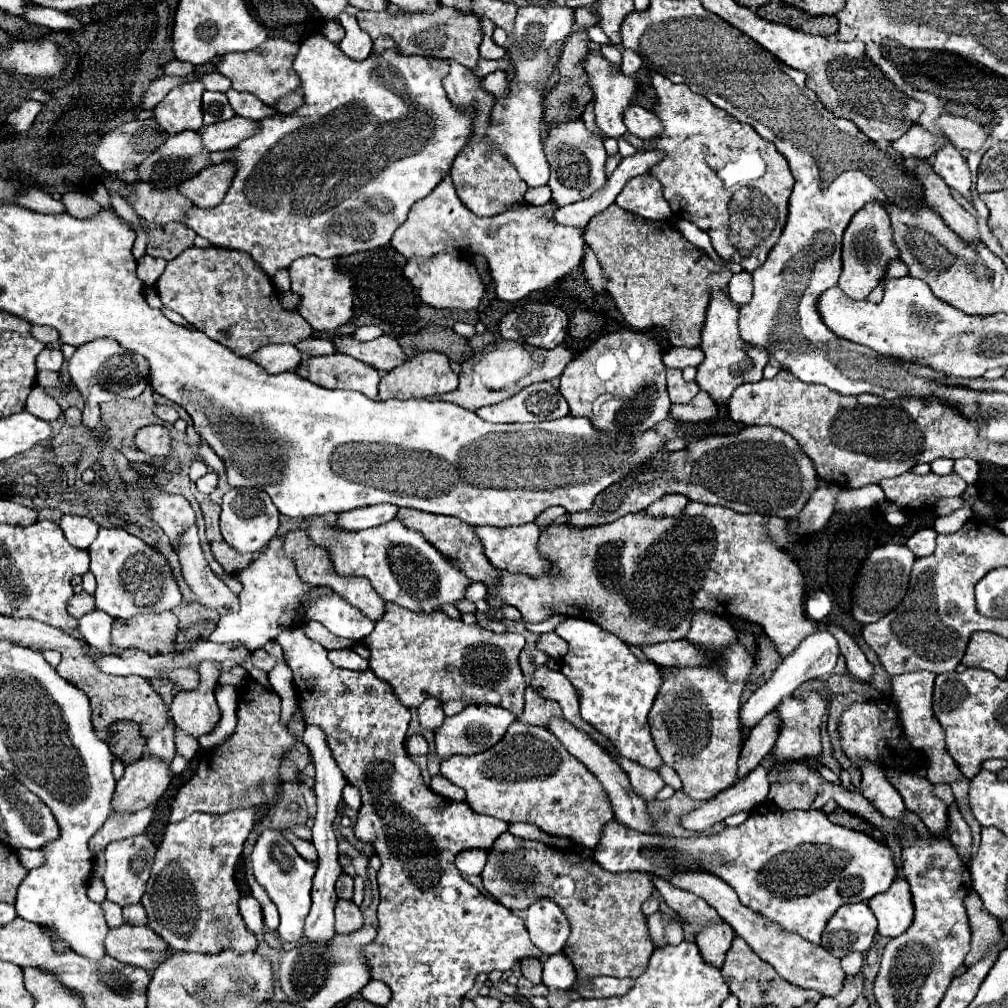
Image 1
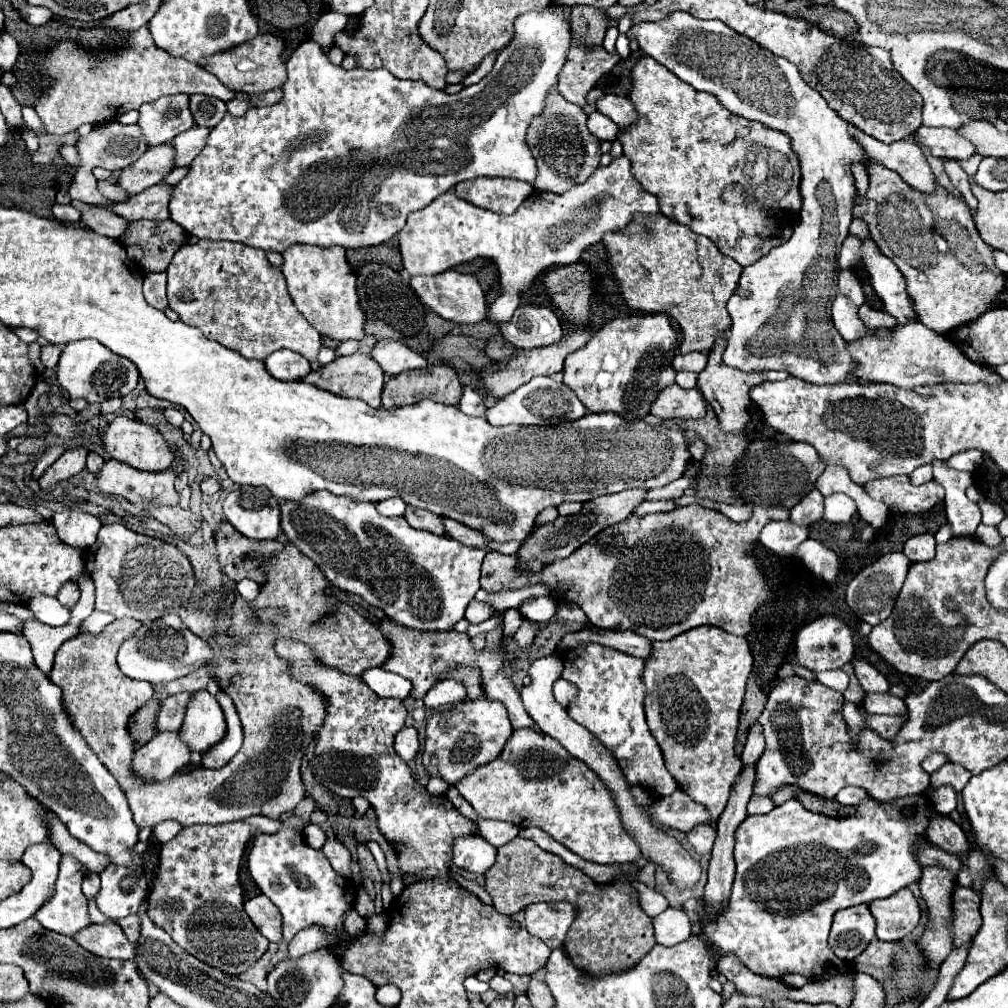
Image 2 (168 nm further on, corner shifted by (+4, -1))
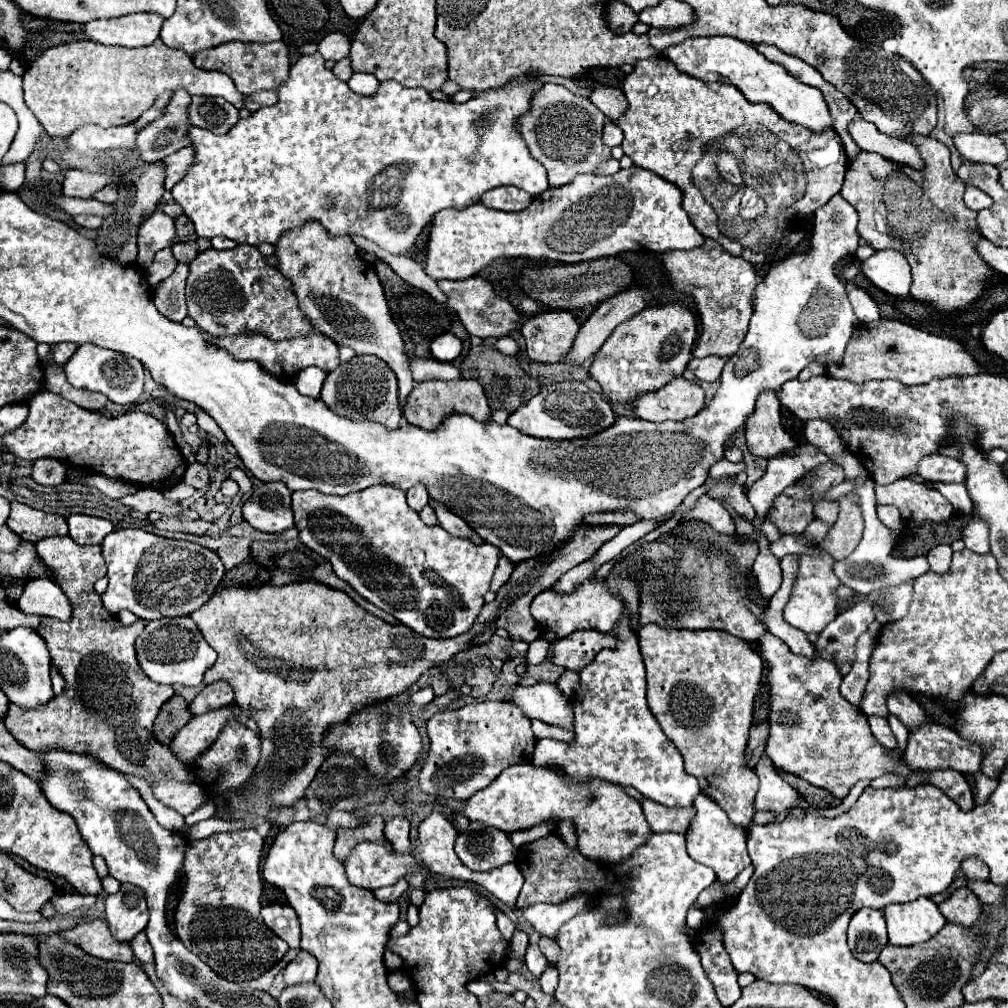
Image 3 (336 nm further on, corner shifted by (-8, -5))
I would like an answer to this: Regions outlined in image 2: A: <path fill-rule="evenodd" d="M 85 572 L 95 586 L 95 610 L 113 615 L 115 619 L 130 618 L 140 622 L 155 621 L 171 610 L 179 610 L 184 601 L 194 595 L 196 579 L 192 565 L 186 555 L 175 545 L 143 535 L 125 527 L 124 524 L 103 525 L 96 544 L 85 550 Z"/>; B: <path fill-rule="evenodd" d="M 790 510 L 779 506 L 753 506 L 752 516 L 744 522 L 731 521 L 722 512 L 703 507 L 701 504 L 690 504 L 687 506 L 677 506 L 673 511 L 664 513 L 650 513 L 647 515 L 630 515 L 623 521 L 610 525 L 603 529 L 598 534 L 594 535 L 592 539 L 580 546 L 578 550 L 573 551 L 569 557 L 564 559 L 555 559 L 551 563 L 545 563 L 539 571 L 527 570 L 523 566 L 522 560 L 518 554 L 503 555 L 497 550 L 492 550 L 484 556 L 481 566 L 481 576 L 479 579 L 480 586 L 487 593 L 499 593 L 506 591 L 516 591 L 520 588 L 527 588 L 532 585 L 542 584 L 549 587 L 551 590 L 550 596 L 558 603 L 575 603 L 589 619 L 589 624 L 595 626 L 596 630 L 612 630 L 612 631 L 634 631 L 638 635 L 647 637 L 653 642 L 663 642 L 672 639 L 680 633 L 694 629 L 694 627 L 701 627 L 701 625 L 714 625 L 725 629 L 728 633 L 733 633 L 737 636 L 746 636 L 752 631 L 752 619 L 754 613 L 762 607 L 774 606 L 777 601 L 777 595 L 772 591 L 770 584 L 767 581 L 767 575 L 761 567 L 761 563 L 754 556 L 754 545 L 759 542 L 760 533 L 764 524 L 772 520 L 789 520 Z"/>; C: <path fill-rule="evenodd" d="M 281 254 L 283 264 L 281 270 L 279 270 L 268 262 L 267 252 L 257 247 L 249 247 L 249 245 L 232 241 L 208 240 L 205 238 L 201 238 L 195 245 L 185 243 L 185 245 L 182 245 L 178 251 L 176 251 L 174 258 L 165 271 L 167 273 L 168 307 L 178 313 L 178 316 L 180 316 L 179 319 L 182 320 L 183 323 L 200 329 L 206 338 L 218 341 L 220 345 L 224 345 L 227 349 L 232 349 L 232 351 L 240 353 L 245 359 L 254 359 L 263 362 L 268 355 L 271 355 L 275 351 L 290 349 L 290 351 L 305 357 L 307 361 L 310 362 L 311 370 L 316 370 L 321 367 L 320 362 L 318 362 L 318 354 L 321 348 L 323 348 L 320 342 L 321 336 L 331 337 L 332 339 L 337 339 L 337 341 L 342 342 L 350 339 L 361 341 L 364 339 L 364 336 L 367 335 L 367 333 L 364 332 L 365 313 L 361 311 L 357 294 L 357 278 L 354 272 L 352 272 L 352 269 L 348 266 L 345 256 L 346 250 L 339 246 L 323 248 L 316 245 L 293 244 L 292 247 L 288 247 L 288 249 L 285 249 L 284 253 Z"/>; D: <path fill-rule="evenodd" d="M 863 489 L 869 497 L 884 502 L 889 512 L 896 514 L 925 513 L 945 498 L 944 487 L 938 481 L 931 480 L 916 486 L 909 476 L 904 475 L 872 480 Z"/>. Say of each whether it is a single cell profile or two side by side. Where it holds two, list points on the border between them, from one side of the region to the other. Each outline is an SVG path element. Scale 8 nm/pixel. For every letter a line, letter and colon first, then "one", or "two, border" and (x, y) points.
A: one
B: one
C: two, border (281, 270), (286, 283), (287, 293), (294, 307), (320, 336)
D: one

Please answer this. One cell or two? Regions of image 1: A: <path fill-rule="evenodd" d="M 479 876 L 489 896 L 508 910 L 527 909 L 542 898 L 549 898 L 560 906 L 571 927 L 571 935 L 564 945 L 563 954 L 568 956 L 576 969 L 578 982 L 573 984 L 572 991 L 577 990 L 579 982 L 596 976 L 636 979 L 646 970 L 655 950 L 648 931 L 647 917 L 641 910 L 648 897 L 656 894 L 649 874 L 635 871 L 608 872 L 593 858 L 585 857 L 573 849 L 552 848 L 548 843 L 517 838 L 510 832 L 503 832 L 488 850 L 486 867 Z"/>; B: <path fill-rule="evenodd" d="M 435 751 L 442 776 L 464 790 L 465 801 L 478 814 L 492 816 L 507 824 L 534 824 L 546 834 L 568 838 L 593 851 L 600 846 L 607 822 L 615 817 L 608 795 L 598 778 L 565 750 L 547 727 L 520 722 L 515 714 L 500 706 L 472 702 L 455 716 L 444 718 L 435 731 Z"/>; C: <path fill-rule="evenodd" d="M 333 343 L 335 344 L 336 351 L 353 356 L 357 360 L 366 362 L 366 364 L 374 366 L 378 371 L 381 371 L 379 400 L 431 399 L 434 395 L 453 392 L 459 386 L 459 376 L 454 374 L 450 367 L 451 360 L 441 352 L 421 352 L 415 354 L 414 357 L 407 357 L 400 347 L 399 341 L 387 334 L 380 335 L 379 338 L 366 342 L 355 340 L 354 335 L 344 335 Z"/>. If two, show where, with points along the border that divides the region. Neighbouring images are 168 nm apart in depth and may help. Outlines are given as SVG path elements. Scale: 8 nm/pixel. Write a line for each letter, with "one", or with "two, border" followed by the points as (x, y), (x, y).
A: one
B: two, border (517, 719), (491, 747), (472, 755), (451, 755), (440, 763)
C: two, border (409, 358), (395, 367), (382, 374)

